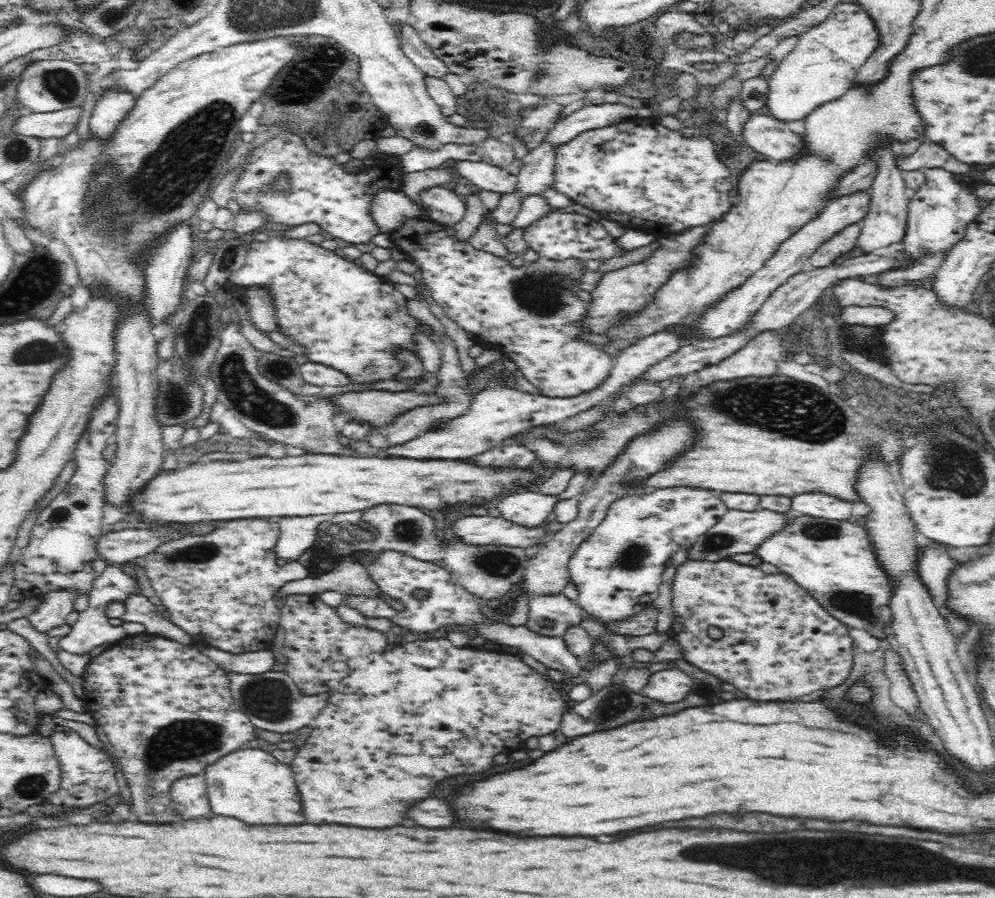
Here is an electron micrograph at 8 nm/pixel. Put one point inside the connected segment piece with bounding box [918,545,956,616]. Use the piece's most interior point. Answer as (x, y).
(934, 562)

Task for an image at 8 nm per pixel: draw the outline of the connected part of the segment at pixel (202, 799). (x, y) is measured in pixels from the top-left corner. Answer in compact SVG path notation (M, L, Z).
M200 774L177 775L170 781L168 791L172 806L184 818L210 814L208 799L205 797L206 785Z

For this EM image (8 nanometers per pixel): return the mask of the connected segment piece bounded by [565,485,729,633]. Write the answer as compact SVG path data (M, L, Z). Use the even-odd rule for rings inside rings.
M690 485L656 487L642 494L621 494L609 502L604 517L569 554L565 562L568 580L576 586L578 592L574 603L592 621L600 624L608 633L613 633L608 624L628 619L636 612L636 604L641 604L642 608L647 599L656 598L665 563L672 554L688 548L718 517L724 516L728 509L724 501L716 496L716 490Z

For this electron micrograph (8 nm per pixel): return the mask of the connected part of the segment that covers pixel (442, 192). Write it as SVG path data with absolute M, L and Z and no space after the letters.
M432 187L421 192L421 199L427 208L430 219L444 225L453 226L465 213L465 204L455 190Z

